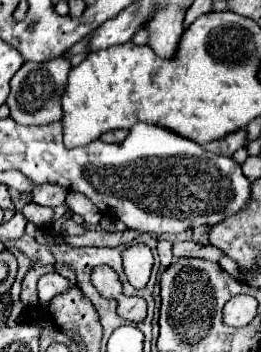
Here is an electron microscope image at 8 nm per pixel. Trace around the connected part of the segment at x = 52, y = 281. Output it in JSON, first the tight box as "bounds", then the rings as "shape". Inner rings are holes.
{"bounds":[38,273,68,303],"shape":[[[48,273],[48,275],[42,275],[40,281],[38,281],[38,297],[40,297],[40,303],[50,303],[50,299],[54,295],[58,295],[58,291],[66,291],[68,287],[68,279],[64,279],[62,275],[58,273]]]}

